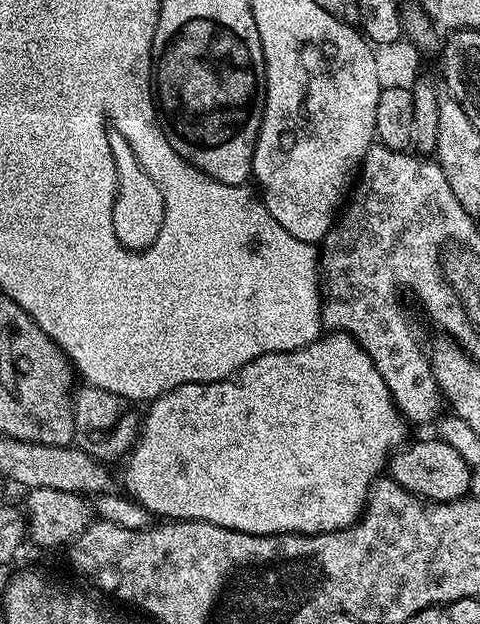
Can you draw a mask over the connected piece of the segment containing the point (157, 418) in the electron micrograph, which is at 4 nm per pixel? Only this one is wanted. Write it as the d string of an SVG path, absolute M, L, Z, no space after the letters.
M343 331L324 334L299 351L274 351L257 357L236 375L222 379L219 383L181 385L159 396L148 407L151 408L147 415L145 411L141 419L139 437L125 459L127 468L123 471L123 479L121 475L121 487L122 483L124 487L122 490L151 512L152 516L162 517L167 521L196 519L202 523L221 525L225 529L254 535L320 535L352 527L363 514L363 509L367 506L367 494L371 492L375 480L384 474L393 452L404 446L409 439L408 424L395 407L381 373L377 373L377 365L373 365L369 353L361 349L359 342Z

